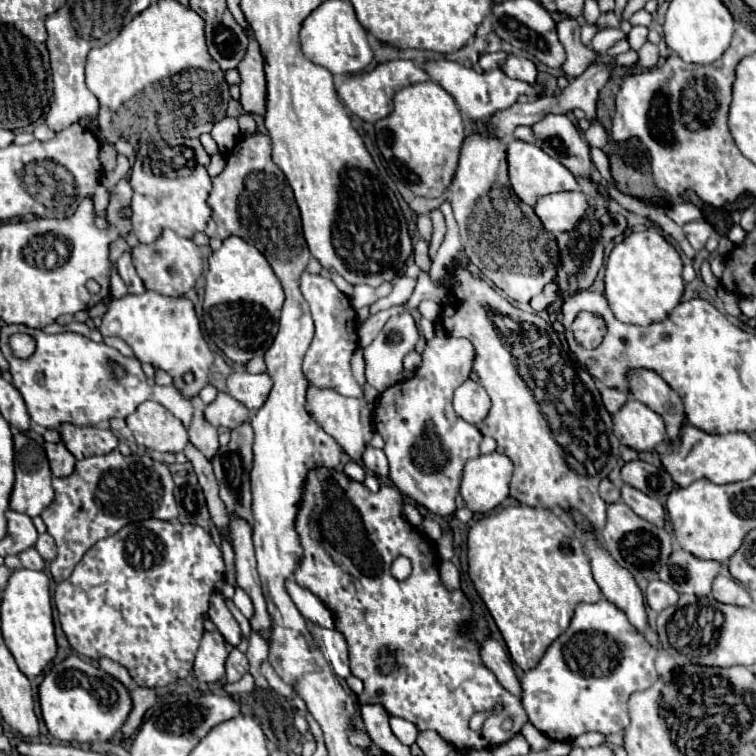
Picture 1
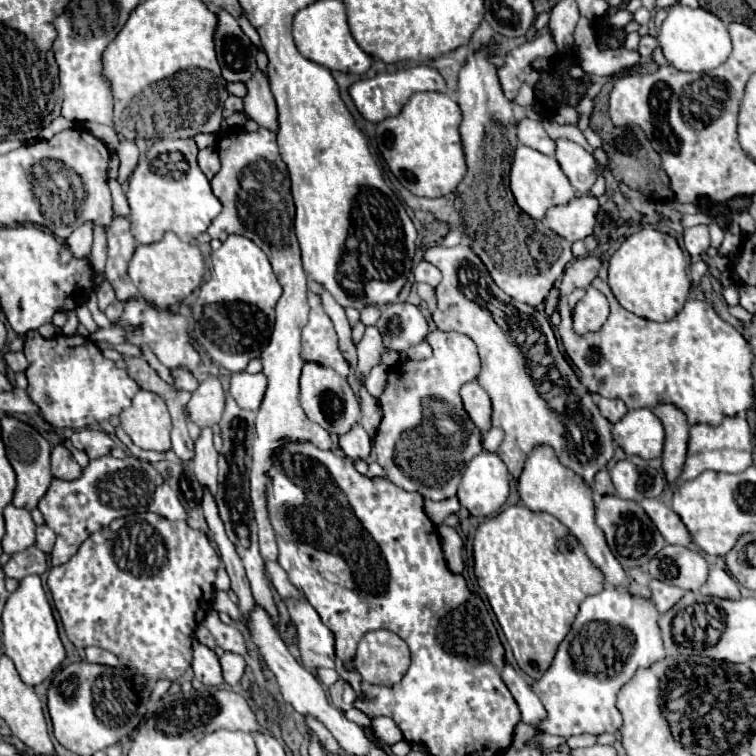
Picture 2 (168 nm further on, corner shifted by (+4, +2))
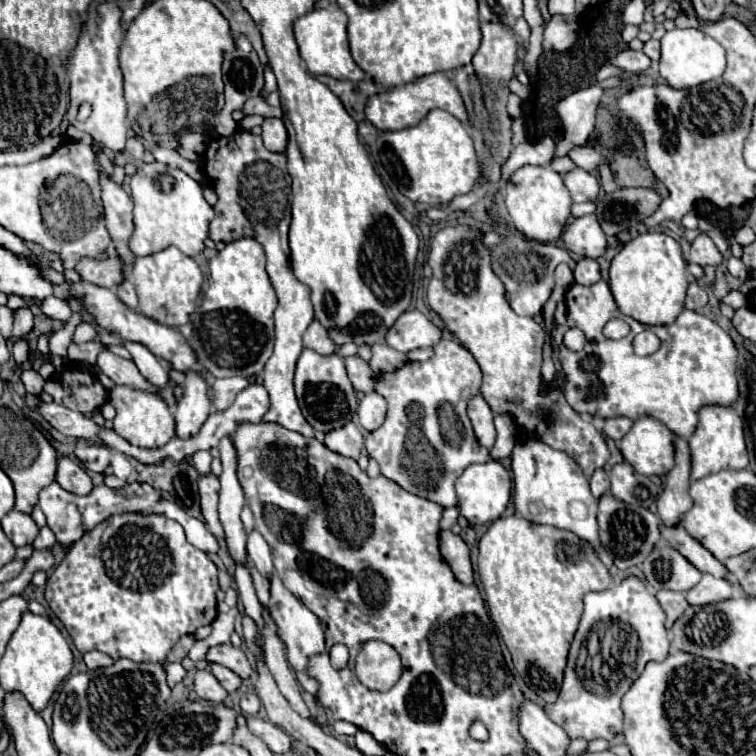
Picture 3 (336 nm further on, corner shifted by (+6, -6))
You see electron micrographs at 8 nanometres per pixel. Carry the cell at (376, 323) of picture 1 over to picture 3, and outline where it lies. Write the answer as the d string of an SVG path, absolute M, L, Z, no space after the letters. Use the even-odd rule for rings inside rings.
M373 344L371 352L373 352L373 356L369 360L369 366L377 376L385 374L385 372L395 372L397 368L401 368L407 362L407 356L403 352L397 352L387 344Z

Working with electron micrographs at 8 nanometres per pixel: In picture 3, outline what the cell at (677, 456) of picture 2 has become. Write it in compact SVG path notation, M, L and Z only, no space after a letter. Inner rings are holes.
M675 436L675 466L665 474L665 486L657 500L657 512L661 520L669 526L679 522L679 516L685 514L693 502L689 498L689 468L691 456L687 440Z

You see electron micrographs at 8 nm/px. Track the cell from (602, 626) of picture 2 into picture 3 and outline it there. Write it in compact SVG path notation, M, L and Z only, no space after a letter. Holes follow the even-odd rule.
M629 576L615 588L607 588L603 592L589 592L585 596L585 610L577 634L571 642L559 696L553 704L545 704L545 714L555 724L559 724L571 740L603 738L611 742L623 730L623 712L621 712L623 694L639 678L647 662L651 660L663 662L667 658L667 652L669 652L669 640L665 630L665 612L659 606L655 594L647 588L647 584L643 584L635 576Z

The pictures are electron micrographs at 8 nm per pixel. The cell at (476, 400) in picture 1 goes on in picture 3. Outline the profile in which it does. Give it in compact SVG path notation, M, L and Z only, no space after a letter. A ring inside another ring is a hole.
M477 394L469 406L467 406L467 414L471 418L475 436L479 440L481 446L491 448L495 442L495 428L493 428L493 412L489 408L489 404L483 400L481 394Z

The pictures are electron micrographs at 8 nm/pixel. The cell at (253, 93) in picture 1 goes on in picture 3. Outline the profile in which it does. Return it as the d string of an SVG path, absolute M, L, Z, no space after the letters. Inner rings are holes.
M265 118L261 124L261 138L265 148L271 152L285 152L287 146L287 130L281 118Z

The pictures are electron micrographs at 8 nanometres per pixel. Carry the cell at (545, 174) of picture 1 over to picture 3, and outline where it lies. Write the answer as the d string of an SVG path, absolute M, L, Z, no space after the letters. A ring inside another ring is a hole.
M523 166L515 170L507 182L505 188L505 206L511 214L511 220L515 228L531 240L549 242L561 236L569 214L571 214L571 196L561 180L561 174L557 174L551 168L543 166Z

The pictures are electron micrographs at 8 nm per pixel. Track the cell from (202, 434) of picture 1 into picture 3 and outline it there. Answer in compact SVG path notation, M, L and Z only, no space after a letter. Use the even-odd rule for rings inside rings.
M215 474L199 476L199 496L201 496L201 512L207 524L207 530L223 538L223 528L217 516L217 502L219 502L219 478Z

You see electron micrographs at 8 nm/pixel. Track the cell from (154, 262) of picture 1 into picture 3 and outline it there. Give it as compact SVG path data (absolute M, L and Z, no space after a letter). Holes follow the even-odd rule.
M169 246L151 256L138 257L134 254L133 278L141 314L165 326L181 326L189 322L203 284L201 268L193 258L185 256L175 246Z

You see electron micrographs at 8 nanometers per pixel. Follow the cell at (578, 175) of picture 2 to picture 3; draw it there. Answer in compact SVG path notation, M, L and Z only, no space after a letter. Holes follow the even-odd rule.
M575 166L571 172L563 174L563 182L573 198L573 202L587 202L587 200L595 200L601 186L597 176L589 174L587 170Z

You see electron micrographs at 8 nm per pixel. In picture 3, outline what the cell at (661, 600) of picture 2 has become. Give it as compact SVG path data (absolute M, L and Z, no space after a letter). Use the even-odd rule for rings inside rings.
M659 590L655 596L657 596L661 608L663 608L665 614L667 614L665 626L671 628L673 622L675 622L675 620L685 612L685 608L689 606L687 600L685 600L685 594L683 594L683 592L671 592L671 590Z

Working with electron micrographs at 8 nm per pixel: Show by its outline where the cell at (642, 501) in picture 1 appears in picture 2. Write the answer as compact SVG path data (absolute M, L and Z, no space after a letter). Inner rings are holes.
M659 498L641 500L639 504L641 504L641 508L645 508L645 512L649 514L649 518L655 522L657 530L663 534L663 538L667 540L667 544L689 546L693 542L689 530L685 528L685 524L677 516L677 512L673 512L669 506L665 506Z

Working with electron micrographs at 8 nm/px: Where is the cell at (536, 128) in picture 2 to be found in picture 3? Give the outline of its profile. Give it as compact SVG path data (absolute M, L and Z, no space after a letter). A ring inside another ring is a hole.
M555 156L555 158L551 160L551 164L549 164L549 166L551 166L555 172L563 174L563 172L569 172L569 170L571 170L575 164L573 164L573 162L571 162L567 156L561 156L561 158L559 158L559 156Z

